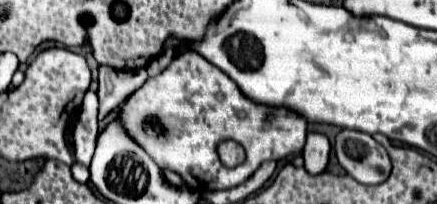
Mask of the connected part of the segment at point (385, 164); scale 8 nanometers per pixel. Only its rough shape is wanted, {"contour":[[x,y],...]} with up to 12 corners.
{"contour":[[361,131],[335,137],[339,165],[359,183],[391,173],[383,145]]}

